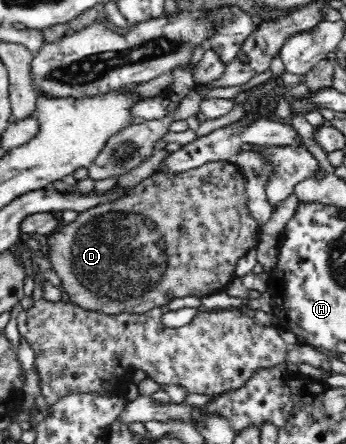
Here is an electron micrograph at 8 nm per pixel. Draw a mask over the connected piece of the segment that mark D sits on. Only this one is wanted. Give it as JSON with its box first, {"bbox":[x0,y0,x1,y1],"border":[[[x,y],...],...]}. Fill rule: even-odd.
{"bbox":[45,161,261,315],"border":[[[206,161],[202,166],[184,171],[158,171],[140,181],[133,189],[120,195],[114,201],[104,201],[87,208],[78,214],[76,219],[67,226],[60,226],[52,235],[49,235],[45,252],[53,265],[61,283],[66,288],[74,305],[85,310],[99,311],[107,315],[116,314],[144,314],[150,310],[168,305],[176,298],[194,297],[202,299],[214,293],[224,292],[228,284],[234,280],[238,260],[244,258],[252,248],[258,244],[261,224],[254,219],[248,207],[248,181],[236,161]]]}

